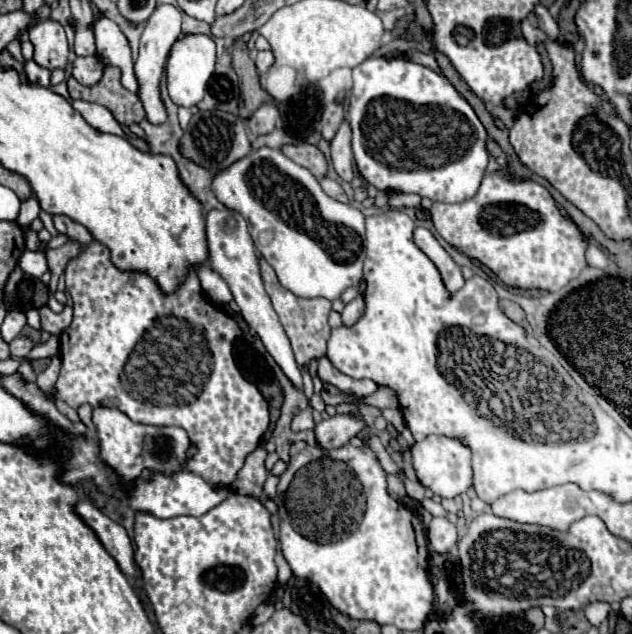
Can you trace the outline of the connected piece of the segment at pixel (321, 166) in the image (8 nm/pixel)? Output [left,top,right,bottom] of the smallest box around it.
[281,144,327,178]

